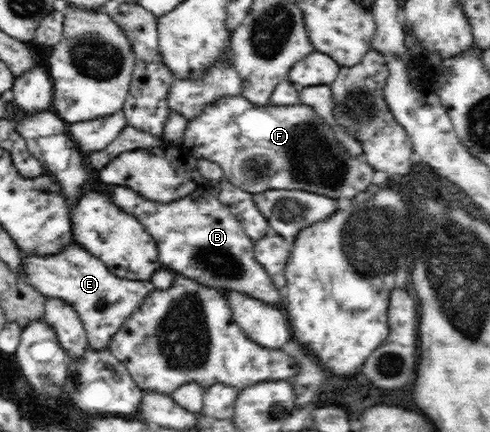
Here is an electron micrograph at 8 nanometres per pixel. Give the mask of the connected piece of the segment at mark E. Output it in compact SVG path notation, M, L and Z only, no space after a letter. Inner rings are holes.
M77 243L67 245L61 253L45 257L29 257L25 254L21 261L27 283L41 295L60 299L77 312L88 337L88 347L93 351L108 349L107 345L125 320L141 307L145 297L156 290L149 281L131 281L117 277L103 261L93 257Z

